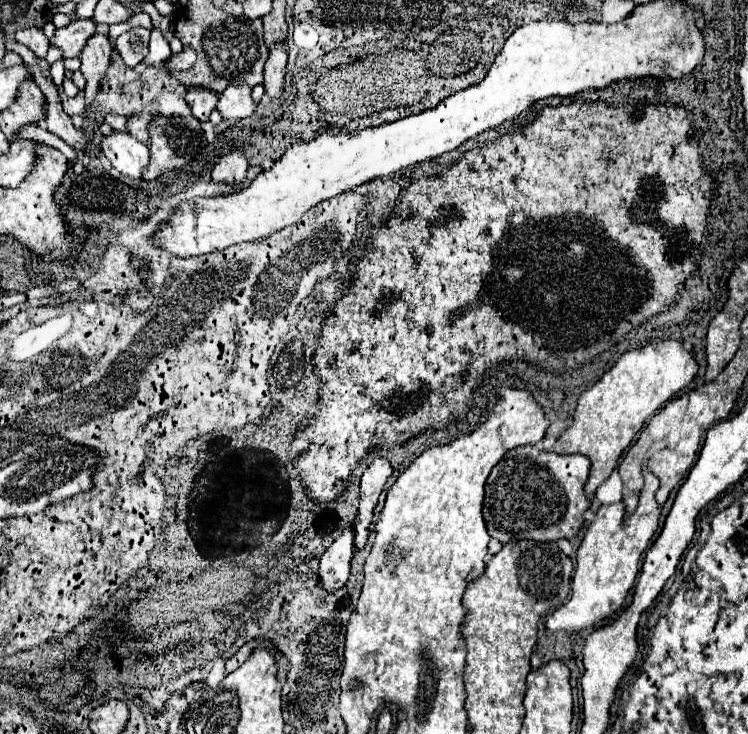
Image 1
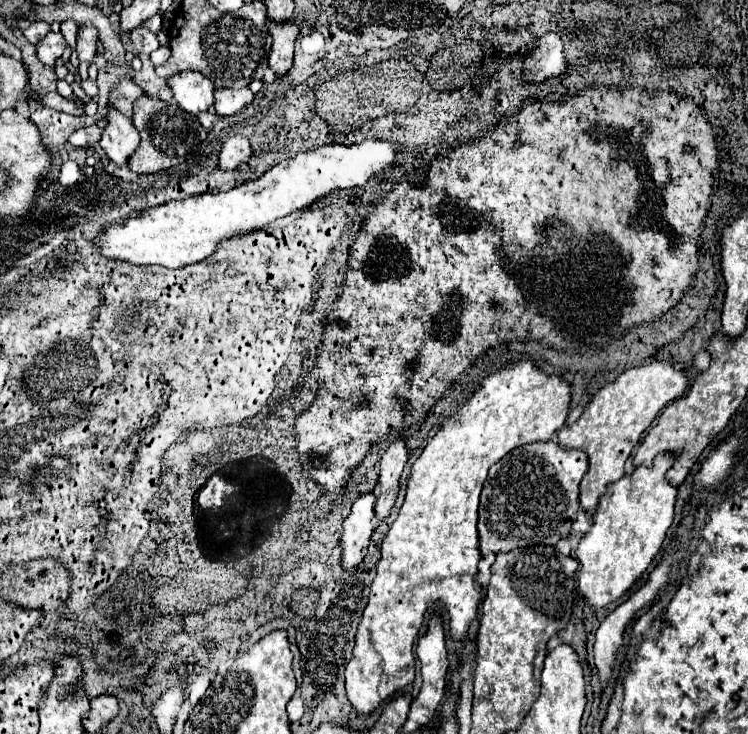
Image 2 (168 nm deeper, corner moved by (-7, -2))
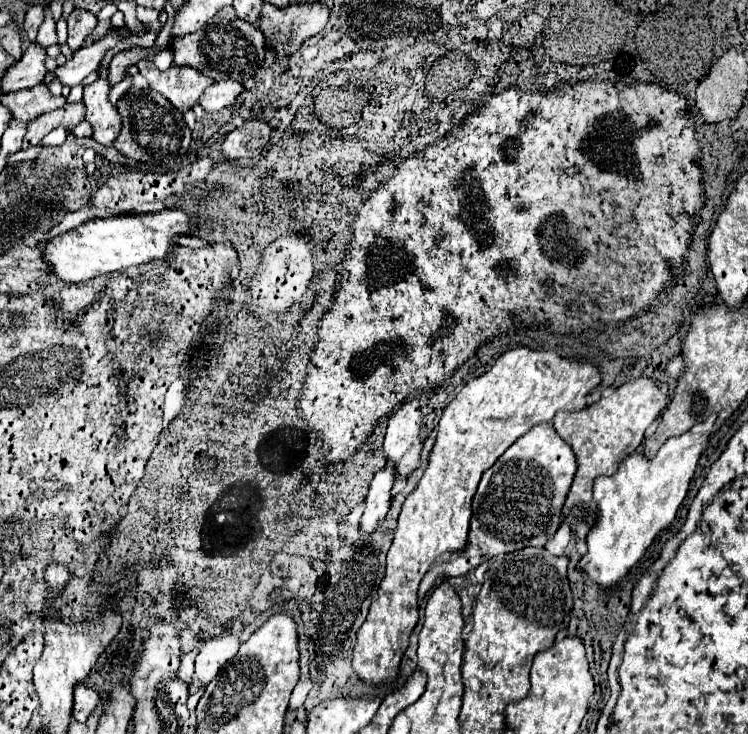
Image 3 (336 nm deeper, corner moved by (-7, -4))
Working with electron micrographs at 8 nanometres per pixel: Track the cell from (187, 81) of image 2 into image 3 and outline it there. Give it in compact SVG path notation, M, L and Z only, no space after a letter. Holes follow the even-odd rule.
M140 62L138 70L148 80L148 84L156 92L164 94L180 112L192 108L198 102L200 94L206 90L206 86L214 82L202 72L186 66L170 66L168 70L160 72L152 62Z

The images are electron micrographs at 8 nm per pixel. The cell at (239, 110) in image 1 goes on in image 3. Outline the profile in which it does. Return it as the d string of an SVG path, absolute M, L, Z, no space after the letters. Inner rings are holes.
M220 80L220 82L214 82L212 86L208 86L206 92L202 92L198 104L206 112L218 112L218 110L230 106L242 90L244 90L244 86L236 80Z

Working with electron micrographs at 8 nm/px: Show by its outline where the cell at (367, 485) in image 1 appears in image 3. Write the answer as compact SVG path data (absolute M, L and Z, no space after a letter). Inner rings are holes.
M414 398L400 406L400 410L388 420L384 438L384 452L398 474L410 476L420 466L422 440L420 440L422 412L420 400Z

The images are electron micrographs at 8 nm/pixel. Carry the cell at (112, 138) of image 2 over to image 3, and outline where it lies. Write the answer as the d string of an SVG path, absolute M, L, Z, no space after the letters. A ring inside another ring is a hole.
M96 80L94 84L84 88L84 108L86 122L90 122L94 134L92 138L104 146L112 146L116 136L120 134L120 116L116 108L108 102L108 80Z

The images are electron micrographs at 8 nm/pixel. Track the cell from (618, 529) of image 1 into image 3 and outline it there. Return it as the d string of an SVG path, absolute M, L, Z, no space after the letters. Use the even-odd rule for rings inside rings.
M710 416L710 420L694 424L686 434L666 440L654 458L646 458L642 452L632 452L620 462L614 476L598 476L594 480L594 500L600 508L600 516L588 534L588 552L578 562L578 568L582 568L594 582L604 588L616 584L646 556L654 538L672 524L688 494L696 464L708 446L714 420L716 416Z

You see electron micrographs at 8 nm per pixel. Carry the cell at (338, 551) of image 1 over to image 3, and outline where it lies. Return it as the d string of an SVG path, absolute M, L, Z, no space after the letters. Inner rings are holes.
M384 466L372 478L372 484L366 496L366 510L360 520L360 530L364 534L372 534L380 526L382 518L386 518L390 510L390 490L394 486L394 480L396 480L396 472L390 466Z

